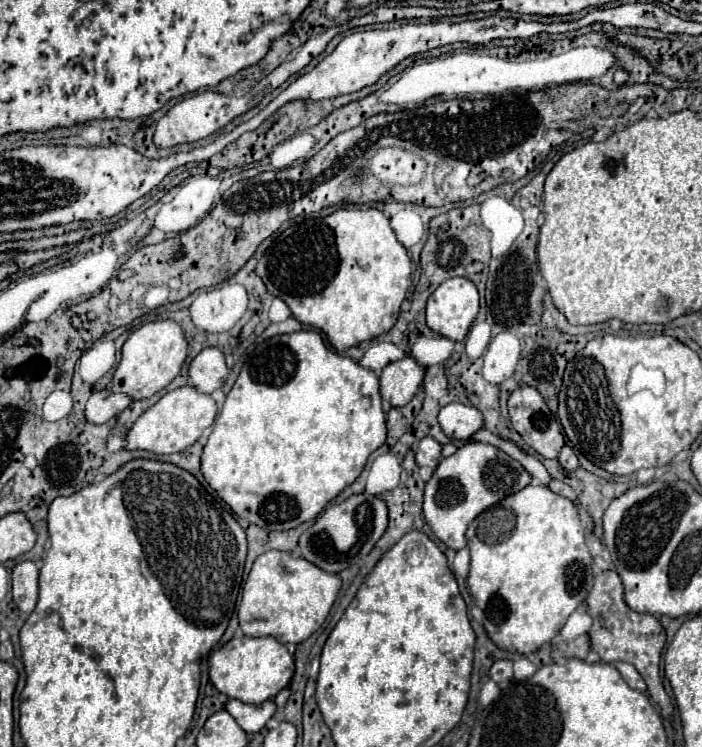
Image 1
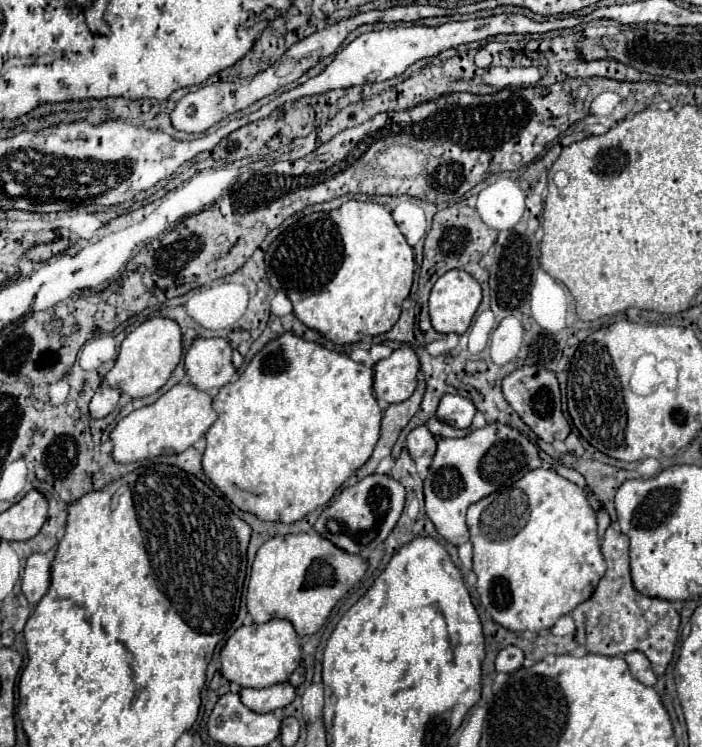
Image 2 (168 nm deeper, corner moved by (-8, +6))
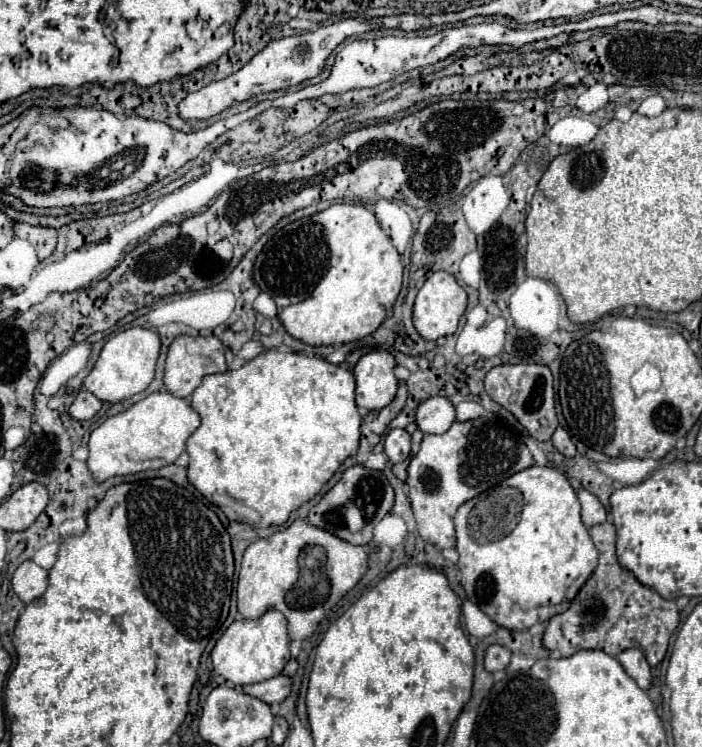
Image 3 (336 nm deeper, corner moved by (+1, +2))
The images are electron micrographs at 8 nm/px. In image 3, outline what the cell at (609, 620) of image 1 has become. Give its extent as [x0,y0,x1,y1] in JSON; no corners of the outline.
[543,522,681,666]

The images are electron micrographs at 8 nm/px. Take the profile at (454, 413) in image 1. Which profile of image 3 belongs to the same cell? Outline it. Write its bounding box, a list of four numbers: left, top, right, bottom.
[415,396,455,434]

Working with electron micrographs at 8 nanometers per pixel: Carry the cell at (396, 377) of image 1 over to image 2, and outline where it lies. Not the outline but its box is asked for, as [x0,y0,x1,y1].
[374,346,420,404]

